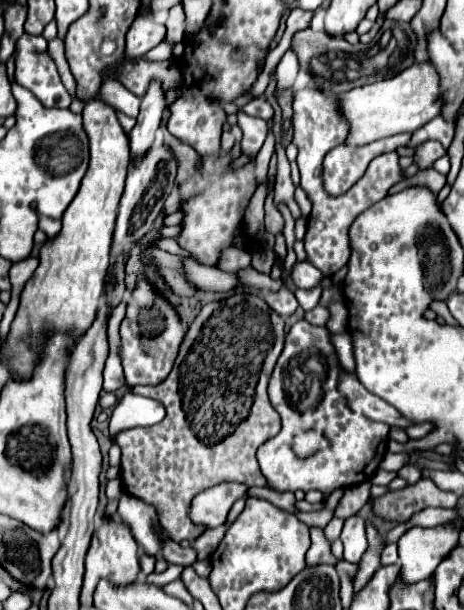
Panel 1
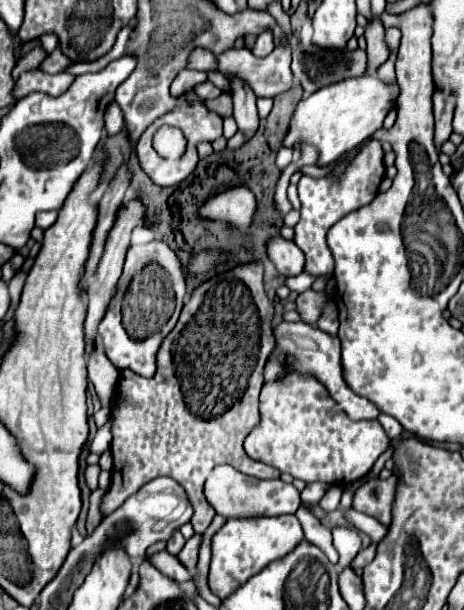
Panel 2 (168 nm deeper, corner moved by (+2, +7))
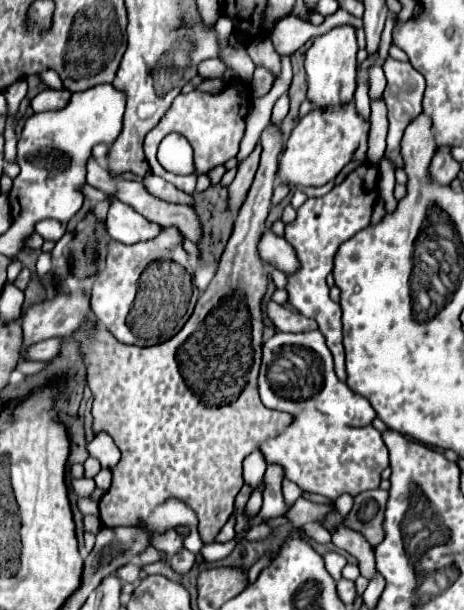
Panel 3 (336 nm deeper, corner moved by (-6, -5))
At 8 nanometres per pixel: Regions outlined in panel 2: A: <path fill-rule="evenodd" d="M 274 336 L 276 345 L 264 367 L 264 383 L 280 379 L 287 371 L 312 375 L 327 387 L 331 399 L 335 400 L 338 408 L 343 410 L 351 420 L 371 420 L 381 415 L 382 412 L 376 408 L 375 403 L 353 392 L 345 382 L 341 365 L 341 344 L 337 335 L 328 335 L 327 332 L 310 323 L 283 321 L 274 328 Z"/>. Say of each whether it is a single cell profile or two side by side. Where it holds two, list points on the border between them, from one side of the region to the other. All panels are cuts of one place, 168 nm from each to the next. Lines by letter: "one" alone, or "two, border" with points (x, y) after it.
A: one

